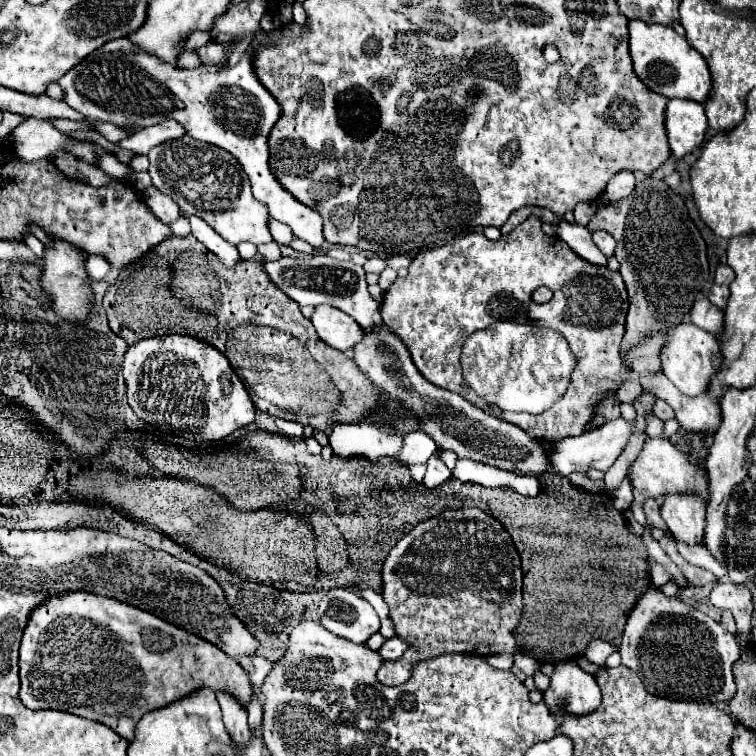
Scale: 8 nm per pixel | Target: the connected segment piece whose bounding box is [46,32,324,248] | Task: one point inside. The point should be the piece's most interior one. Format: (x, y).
(122, 84)

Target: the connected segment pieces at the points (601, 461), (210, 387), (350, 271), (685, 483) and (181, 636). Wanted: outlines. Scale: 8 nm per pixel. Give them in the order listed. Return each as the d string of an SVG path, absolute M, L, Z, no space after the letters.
M642 390L640 396L634 400L634 408L636 408L636 418L632 422L626 422L624 418L616 418L612 422L606 422L604 426L584 432L580 436L574 438L562 438L562 440L554 440L552 442L552 456L550 456L550 464L564 476L570 478L570 474L574 472L588 472L592 468L608 472L608 468L616 462L616 458L620 456L620 452L626 448L628 438L632 434L646 434L646 418L652 416L652 408L656 402L656 394L652 394L650 390Z
M168 334L168 336L152 336L144 338L132 346L128 346L124 364L122 364L124 380L126 380L126 396L132 410L146 420L148 424L174 432L178 436L190 440L220 440L232 434L236 428L248 426L254 422L256 408L250 400L250 394L242 380L232 370L228 358L216 350L214 346L188 336L188 334Z
M314 254L310 258L282 256L276 262L264 260L262 266L264 266L266 274L270 276L270 280L276 284L276 288L280 288L284 294L288 294L298 306L330 304L330 306L340 308L342 312L350 314L362 328L372 328L372 326L382 324L380 304L366 290L366 272L362 266L356 266L350 260L340 262L326 254Z
M646 438L644 448L640 456L632 462L630 470L630 480L634 488L634 502L632 502L632 512L640 518L642 522L642 502L646 498L660 498L670 493L696 494L700 496L706 504L710 502L710 488L708 488L708 472L702 466L694 466L690 456L676 446L672 446L666 438Z
M94 594L52 596L44 606L40 606L40 610L32 612L32 622L28 622L20 644L20 682L20 700L26 708L64 710L96 720L128 742L134 738L134 726L144 714L178 702L200 688L210 688L214 694L226 692L244 708L248 708L252 700L248 674L218 646L212 646L210 642L204 642L204 638L176 628L136 606L110 598L96 598Z

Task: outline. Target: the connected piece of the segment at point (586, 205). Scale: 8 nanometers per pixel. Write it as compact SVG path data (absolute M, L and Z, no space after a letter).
M580 202L574 209L575 222L579 225L586 226L596 213L598 207L596 202Z

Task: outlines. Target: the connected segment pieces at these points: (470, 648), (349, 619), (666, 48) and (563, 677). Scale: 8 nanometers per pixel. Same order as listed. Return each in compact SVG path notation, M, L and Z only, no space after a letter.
M470 506L470 508L460 508L460 510L448 510L438 518L432 518L428 522L420 522L410 534L406 534L402 540L398 540L398 544L388 552L384 566L382 566L382 598L390 608L390 618L394 622L394 630L396 636L402 638L408 644L408 650L404 652L402 658L392 660L392 662L384 662L382 668L378 670L378 680L386 686L396 686L396 684L404 684L410 680L412 676L412 668L422 662L422 660L430 660L448 652L470 652L470 654L478 654L478 656L494 656L494 654L518 654L520 652L520 644L516 642L514 630L522 618L522 610L524 610L524 602L522 602L522 566L520 566L520 556L518 550L510 538L510 534L504 530L504 526L492 516L488 514L488 510L482 510L478 506Z
M346 588L328 590L318 604L318 616L328 632L354 644L364 644L380 628L380 618L374 608Z
M630 20L630 54L634 62L634 70L638 78L656 94L666 98L686 98L694 102L706 102L708 92L712 90L712 76L708 72L708 64L696 48L688 44L684 36L680 36L670 26L646 24L640 20Z
M574 660L556 664L548 690L542 694L550 714L562 722L564 716L586 716L598 710L602 694L592 674L580 670Z

